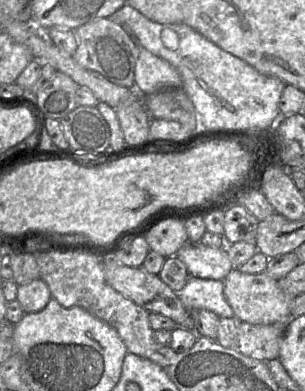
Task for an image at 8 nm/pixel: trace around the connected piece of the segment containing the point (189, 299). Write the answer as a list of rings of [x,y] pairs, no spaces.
[[[189,276],[185,286],[176,293],[188,311],[206,309],[220,318],[234,317],[234,312],[224,295],[224,280]]]

